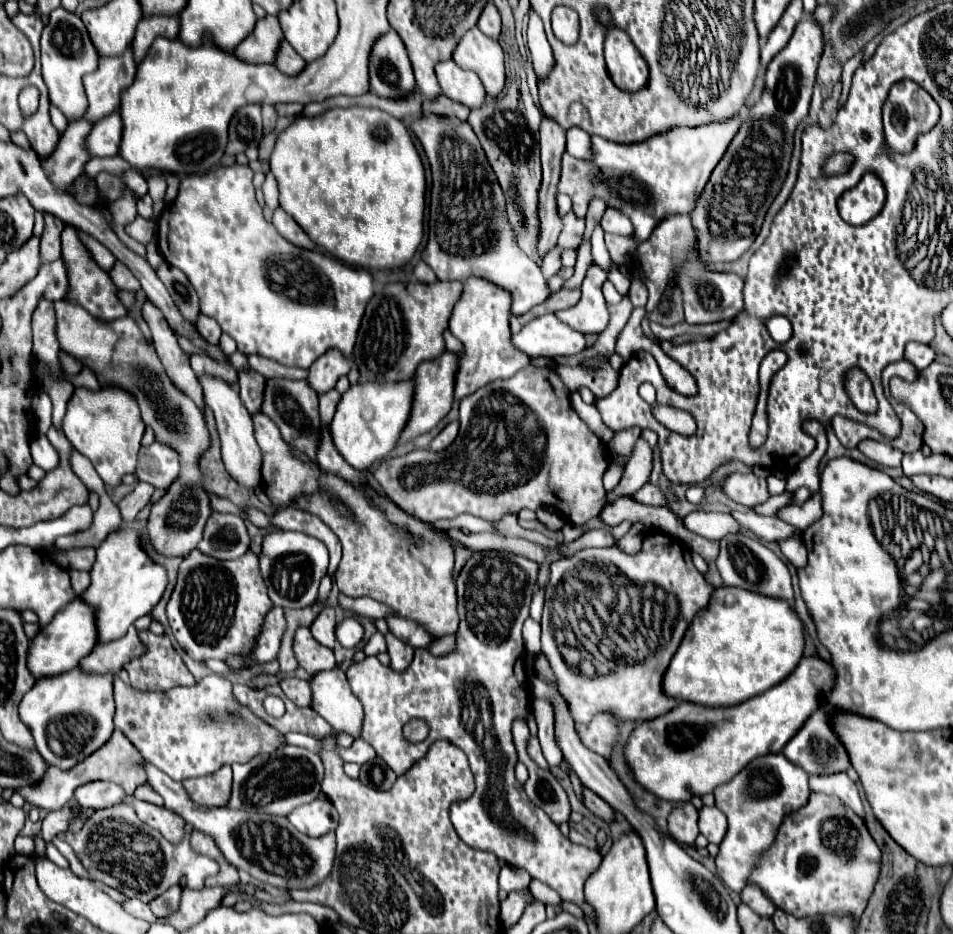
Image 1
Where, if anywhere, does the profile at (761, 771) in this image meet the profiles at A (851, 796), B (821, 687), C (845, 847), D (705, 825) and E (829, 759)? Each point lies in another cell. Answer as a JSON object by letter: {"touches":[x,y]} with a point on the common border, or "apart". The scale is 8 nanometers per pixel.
{"A":{"touches":[809,784]},"B":{"touches":[745,767]},"C":{"touches":[774,835]},"D":{"touches":[727,821]},"E":{"touches":[795,763]}}

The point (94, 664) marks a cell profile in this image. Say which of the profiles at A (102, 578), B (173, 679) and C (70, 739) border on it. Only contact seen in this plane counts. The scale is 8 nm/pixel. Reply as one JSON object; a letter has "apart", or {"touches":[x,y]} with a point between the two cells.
{"A":{"touches":[116,639]},"B":{"touches":[138,655]},"C":{"touches":[93,674]}}

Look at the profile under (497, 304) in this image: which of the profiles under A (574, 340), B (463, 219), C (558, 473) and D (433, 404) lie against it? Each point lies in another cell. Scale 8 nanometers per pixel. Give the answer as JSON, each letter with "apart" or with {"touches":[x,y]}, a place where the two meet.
{"A":{"touches":[518,349]},"B":{"touches":[495,285]},"C":{"touches":[493,381]},"D":{"touches":[454,379]}}

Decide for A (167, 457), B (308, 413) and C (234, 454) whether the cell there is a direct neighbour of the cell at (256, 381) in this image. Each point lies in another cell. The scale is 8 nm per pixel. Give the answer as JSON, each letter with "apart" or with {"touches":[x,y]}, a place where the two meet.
{"A":"apart","B":{"touches":[262,394]},"C":{"touches":[242,401]}}

